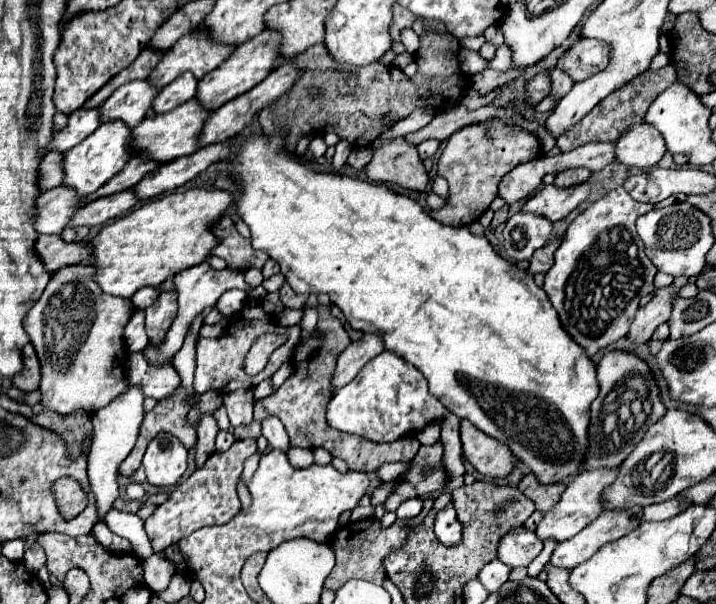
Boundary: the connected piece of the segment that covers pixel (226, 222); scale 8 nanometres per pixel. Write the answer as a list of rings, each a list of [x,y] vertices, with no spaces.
[[[228,216],[220,218],[220,222],[214,226],[214,234],[220,238],[220,244],[212,250],[212,254],[224,258],[228,268],[262,268],[264,262],[268,260],[268,254],[262,250],[254,250],[250,246],[250,240],[236,230],[236,224]]]

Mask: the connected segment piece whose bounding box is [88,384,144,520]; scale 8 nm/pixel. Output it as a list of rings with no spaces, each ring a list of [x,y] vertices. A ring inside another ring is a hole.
[[[130,384],[126,392],[122,392],[108,406],[92,414],[94,438],[92,438],[92,450],[88,454],[88,480],[90,480],[90,490],[94,494],[96,508],[98,508],[98,520],[104,520],[104,516],[112,510],[114,500],[118,498],[118,466],[130,454],[138,438],[138,428],[144,420],[142,402],[144,402],[142,386]]]

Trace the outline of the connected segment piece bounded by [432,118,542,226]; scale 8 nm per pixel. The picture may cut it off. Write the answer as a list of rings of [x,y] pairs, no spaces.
[[[492,118],[484,124],[470,124],[456,130],[438,160],[438,174],[450,184],[450,198],[442,210],[432,212],[432,218],[446,226],[466,226],[478,220],[498,194],[500,180],[522,162],[530,162],[542,154],[536,134],[502,118]]]

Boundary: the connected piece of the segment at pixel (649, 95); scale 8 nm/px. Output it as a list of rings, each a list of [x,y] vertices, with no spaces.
[[[666,64],[658,72],[650,72],[648,70],[646,74],[638,74],[634,80],[630,80],[622,88],[614,90],[612,94],[608,94],[602,102],[598,102],[592,108],[590,114],[584,116],[562,138],[556,140],[556,146],[562,152],[570,152],[570,150],[574,150],[574,148],[578,148],[582,144],[588,144],[588,142],[600,142],[600,140],[616,142],[624,132],[628,132],[630,126],[644,122],[644,116],[646,116],[650,104],[656,100],[658,94],[662,94],[666,90],[666,86],[672,86],[674,82],[676,82],[676,70],[674,70],[672,64]]]

